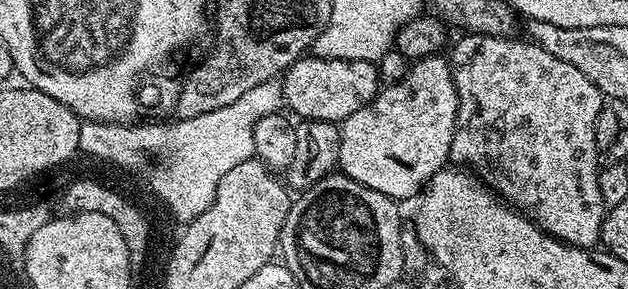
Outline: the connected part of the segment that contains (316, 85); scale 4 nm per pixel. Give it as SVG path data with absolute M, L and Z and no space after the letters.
M301 56L284 71L284 106L297 114L297 119L313 122L342 123L358 108L366 108L382 86L380 71L366 60L338 60Z

